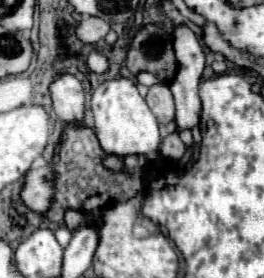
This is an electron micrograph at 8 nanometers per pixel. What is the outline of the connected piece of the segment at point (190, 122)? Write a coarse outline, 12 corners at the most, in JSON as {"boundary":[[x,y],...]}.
{"boundary":[[174,30],[180,64],[170,82],[176,130],[200,122],[206,54],[194,32]]}

